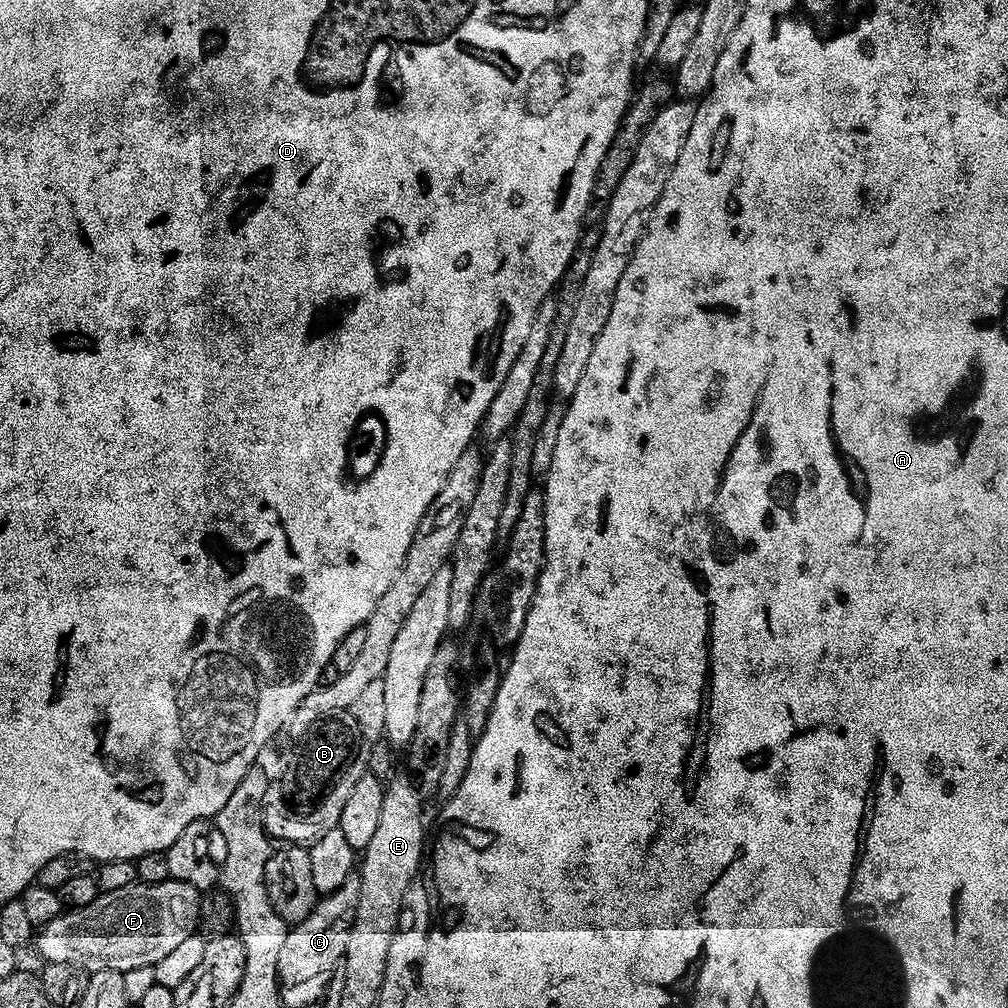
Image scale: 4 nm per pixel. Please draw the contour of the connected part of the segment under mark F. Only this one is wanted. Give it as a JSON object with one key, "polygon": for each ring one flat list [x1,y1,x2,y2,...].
{"polygon":[[169,879,161,884,134,883,126,890,103,893,90,906,65,911,54,922,43,925,35,933,34,948,40,951,41,961,49,964,65,964,80,968,83,972,129,972,139,968,150,968,162,958,167,958,186,938,197,935,200,923,200,902,202,894,186,882]]}

